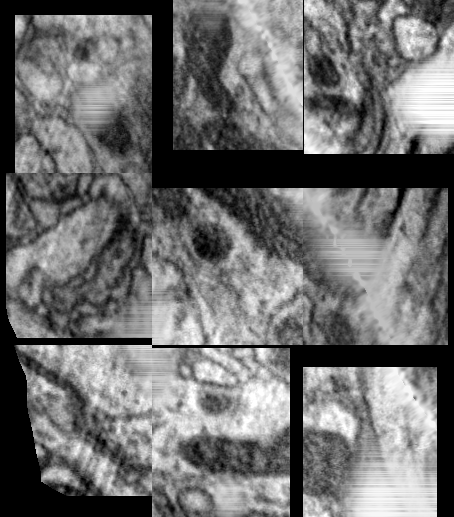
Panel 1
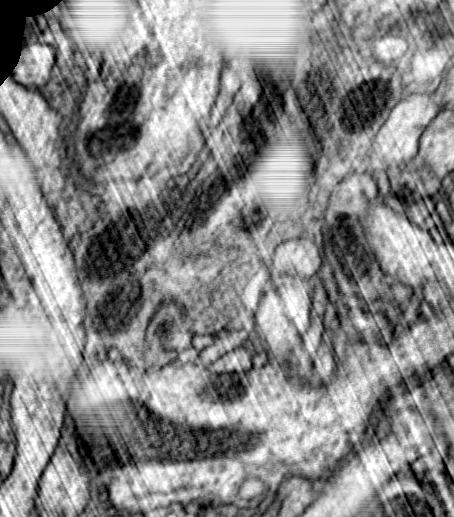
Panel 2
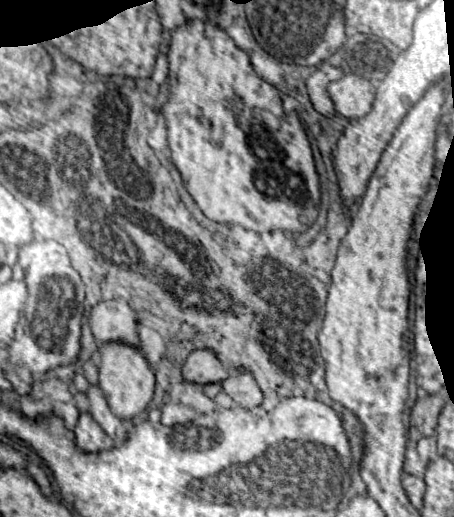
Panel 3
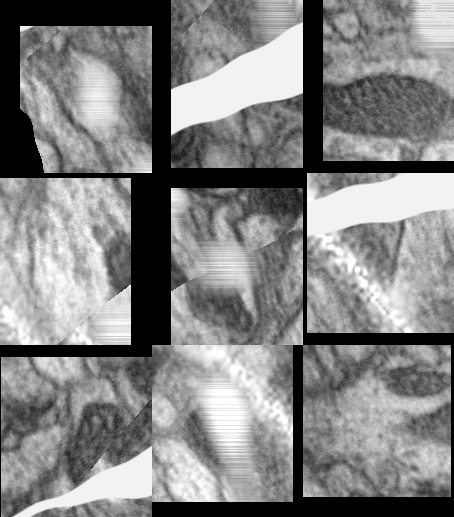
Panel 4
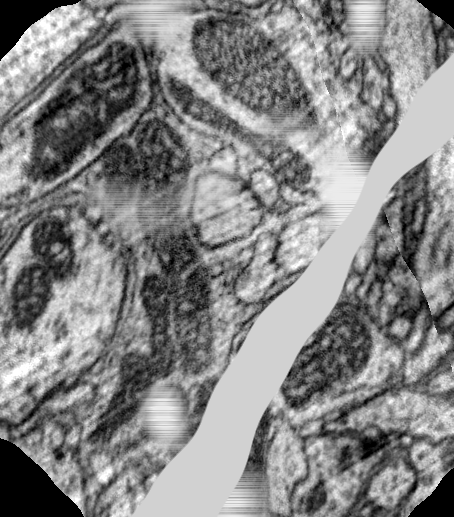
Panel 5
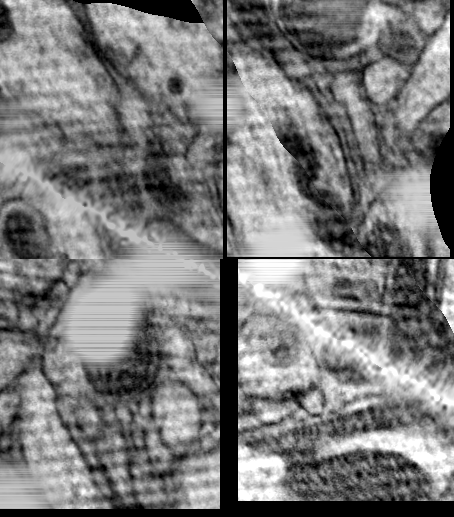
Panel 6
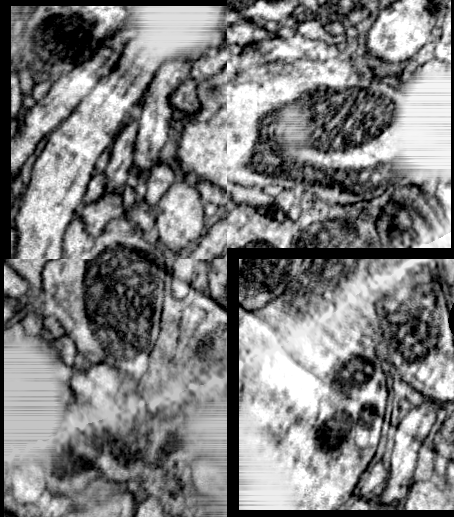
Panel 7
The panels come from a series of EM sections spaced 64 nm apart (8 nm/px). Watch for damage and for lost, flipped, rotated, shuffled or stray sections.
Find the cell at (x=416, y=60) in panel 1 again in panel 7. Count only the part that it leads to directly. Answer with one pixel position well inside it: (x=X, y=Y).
(x=427, y=503)

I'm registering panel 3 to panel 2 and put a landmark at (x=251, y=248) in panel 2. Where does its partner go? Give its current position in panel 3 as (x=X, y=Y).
(x=150, y=300)

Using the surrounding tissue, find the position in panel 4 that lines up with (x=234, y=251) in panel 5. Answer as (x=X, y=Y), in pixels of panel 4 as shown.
(x=267, y=131)

